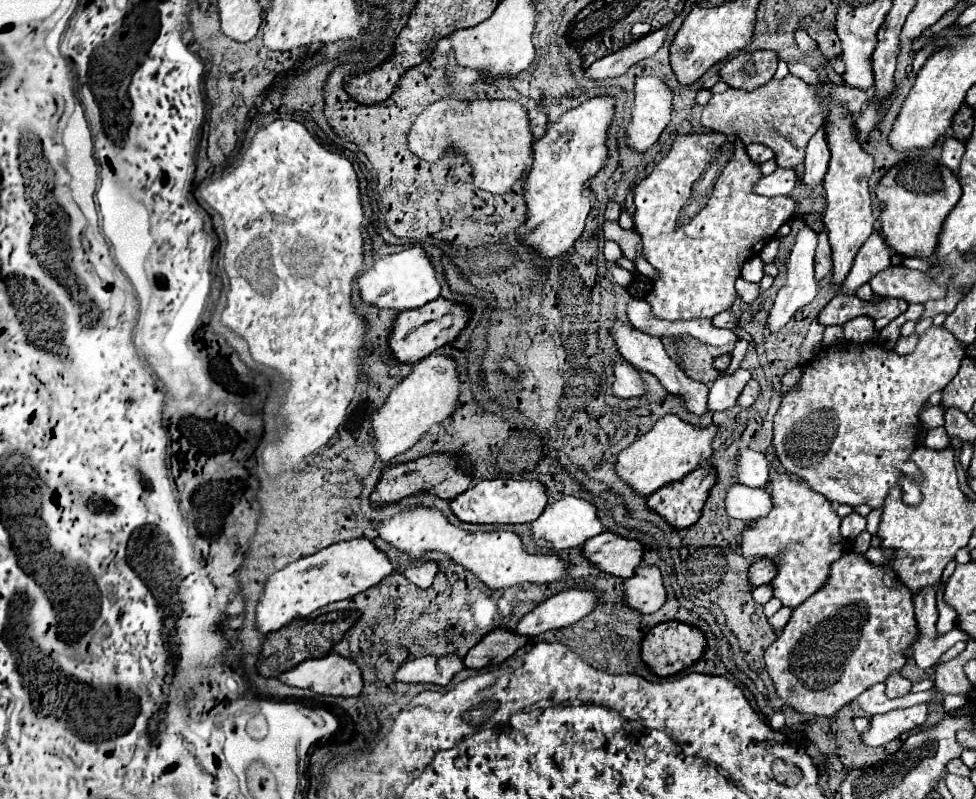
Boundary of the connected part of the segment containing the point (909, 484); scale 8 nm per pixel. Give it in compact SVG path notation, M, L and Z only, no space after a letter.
M902 481L902 499L908 503L908 505L918 505L920 503L920 489L914 481Z

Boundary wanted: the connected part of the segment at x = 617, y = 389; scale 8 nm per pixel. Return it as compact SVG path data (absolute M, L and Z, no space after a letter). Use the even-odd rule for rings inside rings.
M616 361L616 365L614 365L614 395L628 399L628 397L640 397L644 393L646 393L646 389L642 385L638 371L626 363Z

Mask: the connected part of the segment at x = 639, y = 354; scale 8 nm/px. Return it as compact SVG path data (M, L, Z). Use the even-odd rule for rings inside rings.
M620 319L614 321L614 325L610 327L610 333L612 333L612 337L614 337L614 341L616 341L616 345L618 345L618 349L624 355L626 361L630 361L634 367L638 367L642 371L648 371L648 373L656 375L656 379L664 385L664 389L668 393L682 395L686 399L686 407L692 413L706 413L708 411L708 407L706 407L706 403L708 403L708 387L704 383L700 383L700 381L694 381L690 377L686 377L684 371L668 357L668 353L662 347L662 341L658 337L650 337L650 335L634 329L630 323L624 323Z

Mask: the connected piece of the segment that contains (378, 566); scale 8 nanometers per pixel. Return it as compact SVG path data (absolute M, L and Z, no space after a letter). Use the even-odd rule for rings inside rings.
M350 539L330 545L314 555L298 559L266 581L264 595L258 603L256 621L262 633L278 631L280 627L288 625L292 619L308 617L312 611L330 605L334 601L342 601L362 593L374 585L378 585L384 577L394 573L392 563L388 561L386 553L380 551L370 539Z

